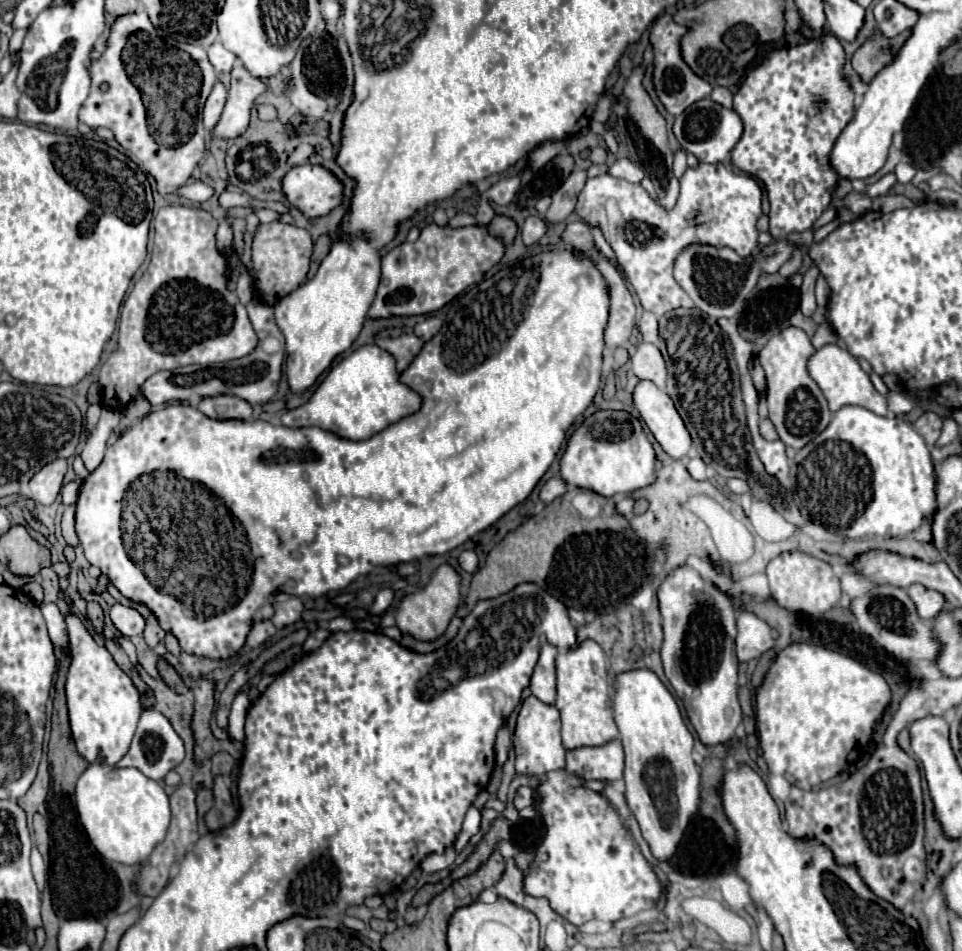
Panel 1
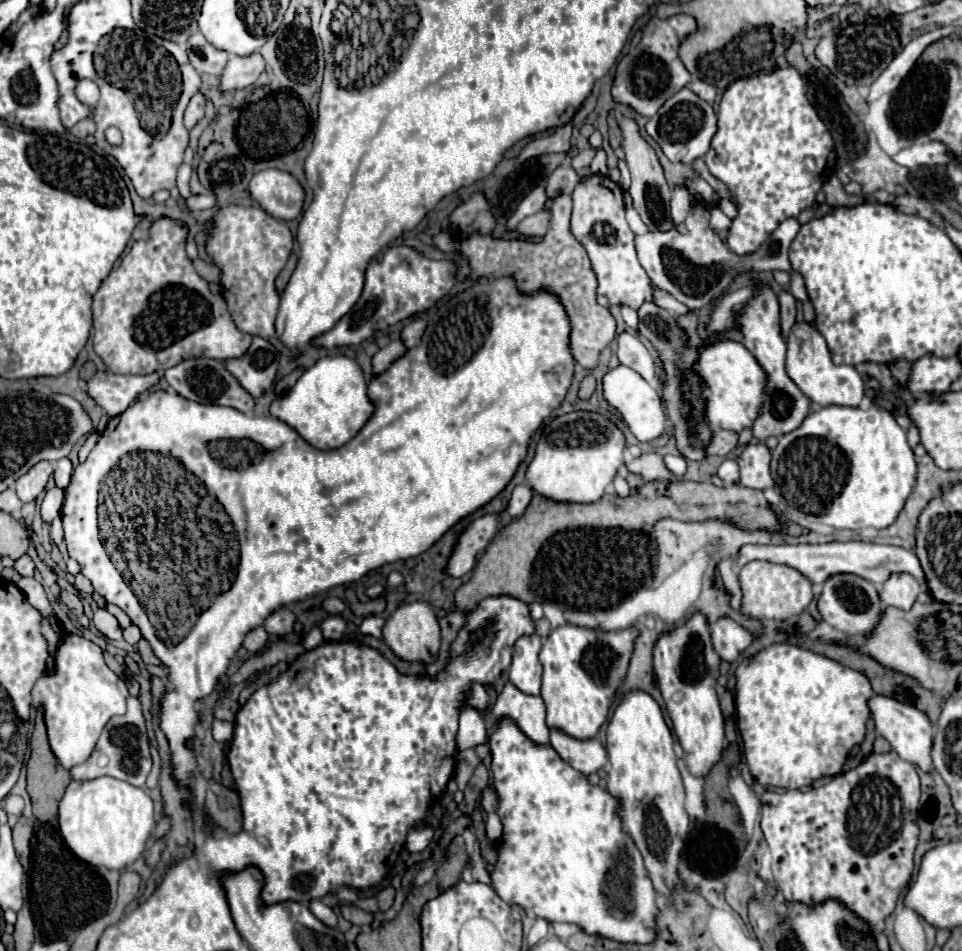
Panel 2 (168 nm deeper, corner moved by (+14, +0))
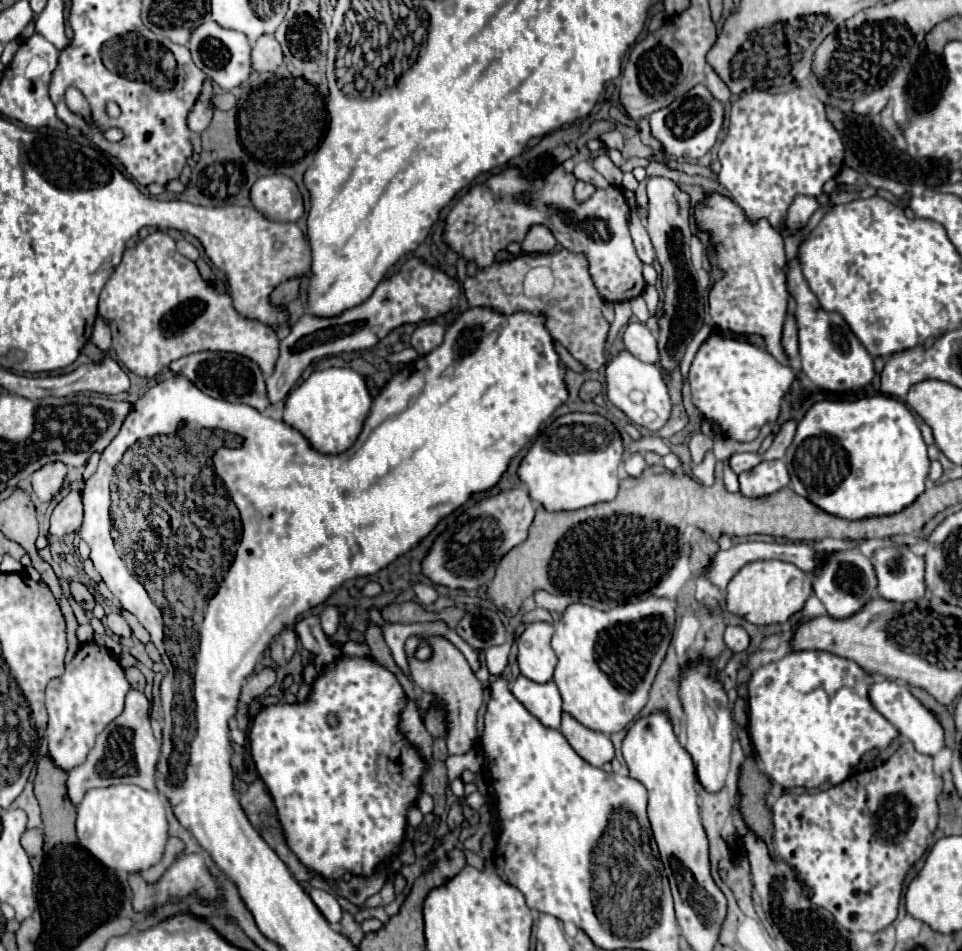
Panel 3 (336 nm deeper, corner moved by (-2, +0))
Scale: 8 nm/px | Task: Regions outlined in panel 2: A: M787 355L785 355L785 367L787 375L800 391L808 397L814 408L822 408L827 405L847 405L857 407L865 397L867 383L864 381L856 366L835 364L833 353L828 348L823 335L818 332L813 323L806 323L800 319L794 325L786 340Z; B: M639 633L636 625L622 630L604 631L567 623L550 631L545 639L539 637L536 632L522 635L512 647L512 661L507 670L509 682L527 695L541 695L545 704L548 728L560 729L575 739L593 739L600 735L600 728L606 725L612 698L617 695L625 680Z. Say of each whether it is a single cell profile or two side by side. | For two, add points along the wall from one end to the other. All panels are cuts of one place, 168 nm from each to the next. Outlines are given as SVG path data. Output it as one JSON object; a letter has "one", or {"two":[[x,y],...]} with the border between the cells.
{"A":"one","B":{"two":[[543,639],[538,653],[539,662],[542,667],[540,694]]}}

